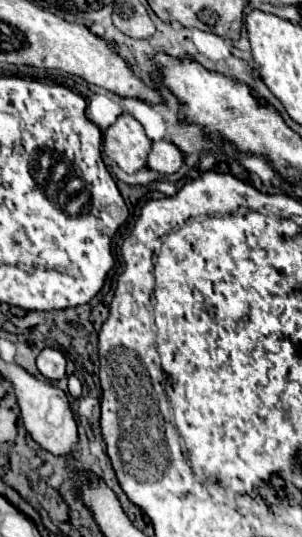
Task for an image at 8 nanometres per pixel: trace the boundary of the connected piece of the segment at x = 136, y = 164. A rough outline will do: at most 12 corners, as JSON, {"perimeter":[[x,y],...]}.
{"perimeter":[[122,114],[104,134],[104,152],[124,172],[146,166],[152,140]]}

